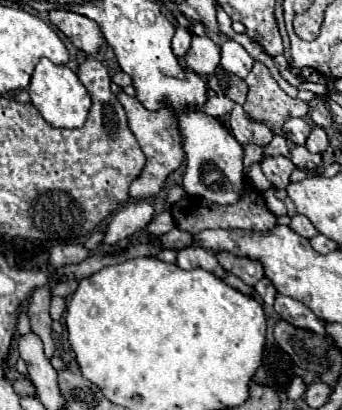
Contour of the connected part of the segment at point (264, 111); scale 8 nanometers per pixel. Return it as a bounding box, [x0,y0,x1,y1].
[243,61,311,131]

